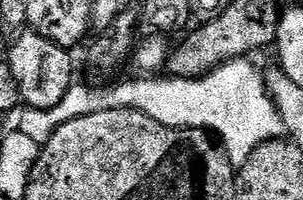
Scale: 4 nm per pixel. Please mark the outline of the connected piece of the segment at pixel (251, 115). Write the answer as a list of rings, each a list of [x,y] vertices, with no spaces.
[[[238,58],[232,62],[226,62],[208,74],[202,74],[199,78],[172,78],[170,76],[139,76],[143,78],[131,78],[128,82],[119,82],[116,86],[101,86],[97,90],[90,90],[87,86],[72,84],[69,92],[58,102],[54,108],[33,108],[32,106],[20,109],[18,133],[29,136],[39,147],[42,147],[61,128],[61,124],[69,124],[69,120],[81,120],[81,116],[89,116],[93,112],[102,110],[136,110],[153,120],[157,120],[166,126],[189,126],[193,130],[206,130],[217,136],[229,160],[235,167],[245,164],[249,156],[261,144],[272,141],[276,137],[277,115],[275,112],[275,101],[271,93],[267,91],[264,75],[254,66],[254,61],[247,58]]]

